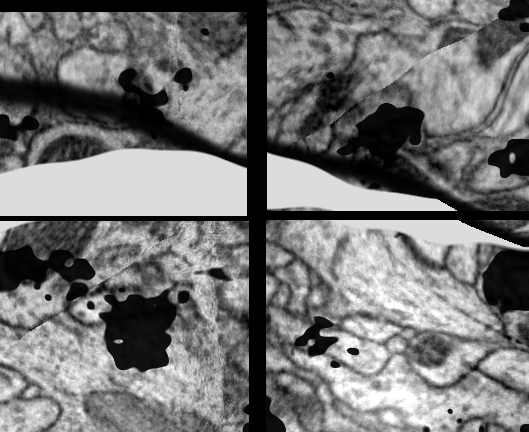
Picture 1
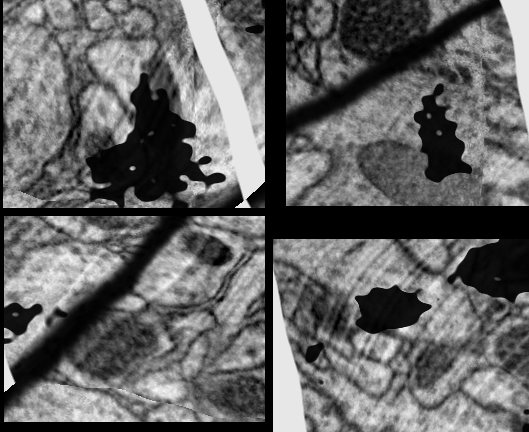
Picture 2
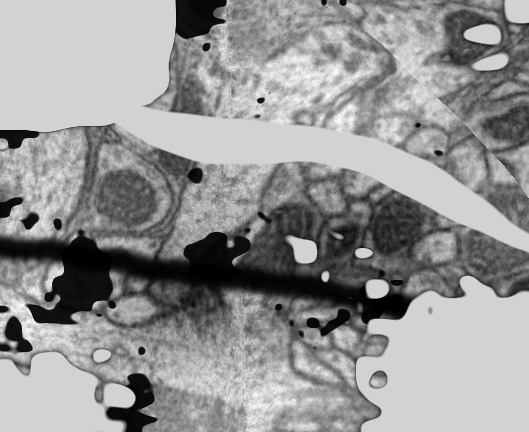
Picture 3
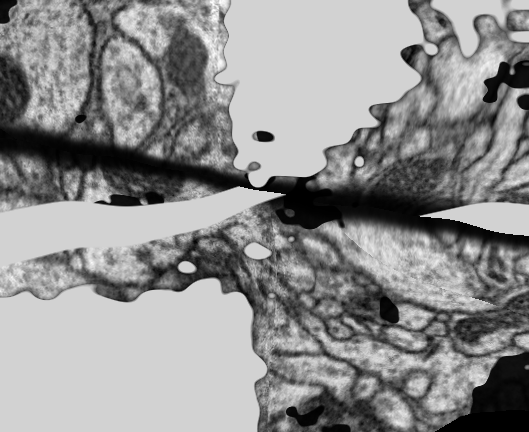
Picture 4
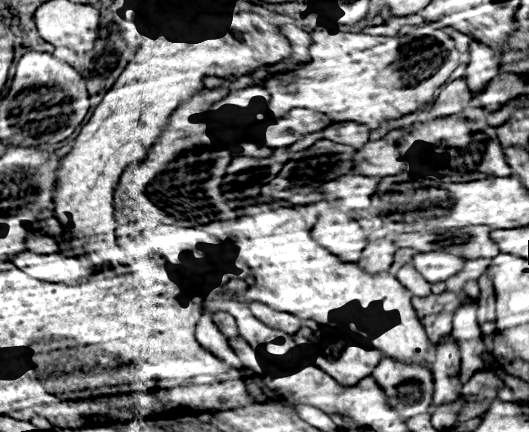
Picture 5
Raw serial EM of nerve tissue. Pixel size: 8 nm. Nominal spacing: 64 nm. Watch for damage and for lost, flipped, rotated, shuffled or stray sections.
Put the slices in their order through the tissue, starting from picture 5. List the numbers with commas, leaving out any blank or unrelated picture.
5, 3, 1, 2, 4

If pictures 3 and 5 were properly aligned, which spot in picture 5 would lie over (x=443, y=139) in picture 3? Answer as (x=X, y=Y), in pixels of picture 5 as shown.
(x=366, y=129)

